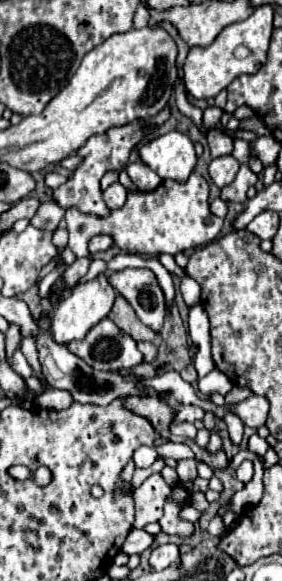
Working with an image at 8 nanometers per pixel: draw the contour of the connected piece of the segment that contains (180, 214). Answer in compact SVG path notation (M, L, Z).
M192 173L182 185L178 181L162 181L152 191L128 193L124 207L110 213L110 217L92 217L78 209L68 209L64 215L68 223L68 247L76 257L88 257L88 241L96 235L112 237L114 245L128 253L170 253L192 251L210 243L222 229L222 219L210 213L208 183L202 175Z

